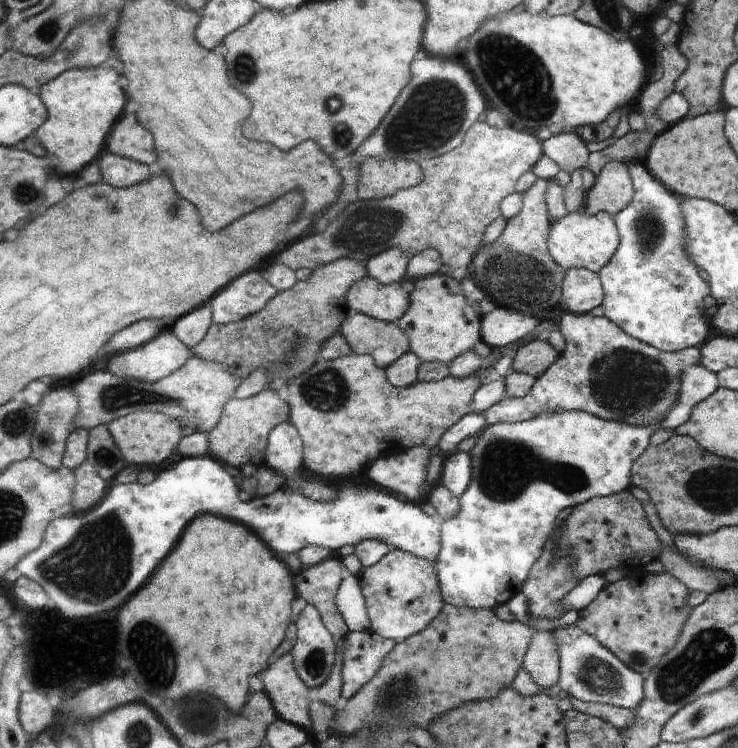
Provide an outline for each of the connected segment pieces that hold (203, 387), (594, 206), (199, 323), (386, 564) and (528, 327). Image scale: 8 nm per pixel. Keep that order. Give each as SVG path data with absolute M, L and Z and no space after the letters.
M195 356L181 370L158 383L118 377L110 370L92 372L71 386L73 394L79 399L79 414L73 423L73 430L92 430L101 425L110 425L131 413L148 410L176 418L185 434L209 434L218 424L226 402L233 398L241 380L231 374L229 367Z
M608 162L596 176L583 211L588 215L607 213L616 217L632 204L632 182L628 176L628 164Z
M207 303L186 317L175 321L173 332L187 346L194 348L201 344L210 333L210 326L214 324L212 313L211 304Z
M399 549L390 550L379 562L364 568L358 580L367 606L370 630L380 635L381 638L392 640L396 644L425 630L428 624L441 612L444 604L433 564L424 558L414 557L412 554Z
M496 307L483 316L482 339L492 349L502 349L530 335L539 324L540 320L536 317L505 307Z

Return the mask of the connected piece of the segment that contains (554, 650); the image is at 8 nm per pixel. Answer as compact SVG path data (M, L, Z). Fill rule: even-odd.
M552 631L534 632L529 650L525 653L524 670L538 687L549 689L560 680L557 638Z

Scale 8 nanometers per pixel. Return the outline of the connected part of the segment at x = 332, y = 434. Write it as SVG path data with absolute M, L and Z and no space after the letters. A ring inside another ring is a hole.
M349 353L332 361L318 360L304 375L289 382L290 423L296 428L303 443L303 464L322 476L350 476L364 470L379 457L398 456L417 445L436 449L442 434L457 425L468 414L473 394L481 386L479 372L458 379L449 378L422 384L416 382L408 387L394 387L387 372L378 367L369 355Z

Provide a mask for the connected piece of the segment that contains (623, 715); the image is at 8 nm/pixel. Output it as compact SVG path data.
M570 698L573 710L590 717L608 722L618 731L628 729L635 722L635 714L630 710L617 708L601 703L586 703L574 698Z

